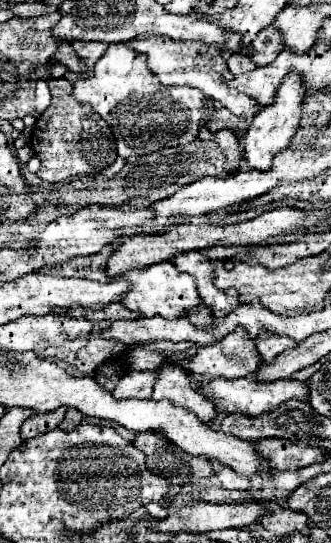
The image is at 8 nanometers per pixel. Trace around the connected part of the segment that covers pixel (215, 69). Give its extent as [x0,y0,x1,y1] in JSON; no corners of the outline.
[134,33,262,119]

